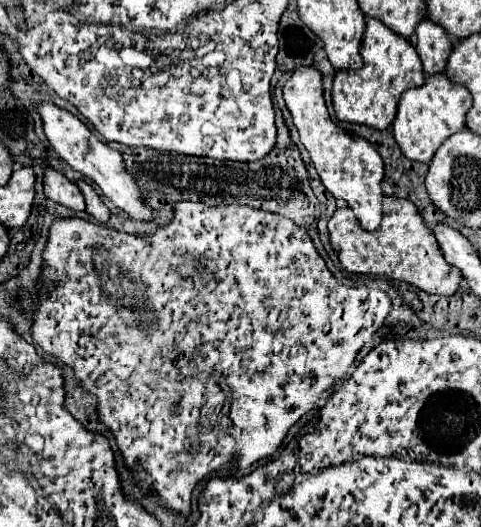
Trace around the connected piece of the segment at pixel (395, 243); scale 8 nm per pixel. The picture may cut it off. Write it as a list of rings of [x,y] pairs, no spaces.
[[[386,197],[384,199],[384,221],[382,227],[374,233],[364,231],[358,221],[354,221],[354,213],[348,207],[336,209],[328,223],[330,243],[338,255],[338,261],[348,273],[356,275],[384,275],[388,279],[410,283],[430,295],[454,295],[460,287],[462,273],[448,265],[442,249],[424,225],[418,209],[408,199]]]

